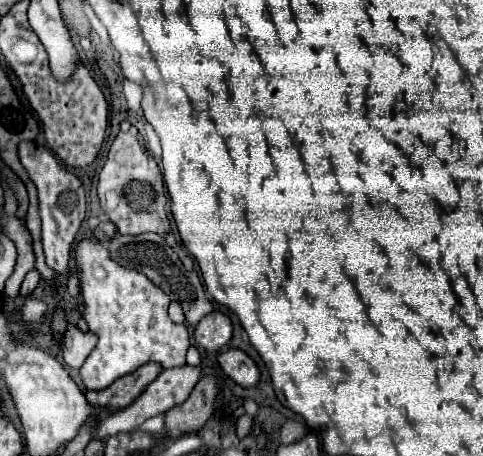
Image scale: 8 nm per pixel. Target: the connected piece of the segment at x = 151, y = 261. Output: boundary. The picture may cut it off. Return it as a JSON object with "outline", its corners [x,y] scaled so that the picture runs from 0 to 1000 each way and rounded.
{"outline":[[[240,511],[224,529],[224,550],[240,577],[298,599],[323,629],[331,629],[340,643],[348,643],[356,660],[373,664],[381,678],[389,713],[406,717],[418,695],[439,686],[439,664],[435,664],[435,656],[431,656],[414,612],[410,612],[410,599],[406,594],[389,599],[373,581],[373,568],[364,564],[364,555],[356,555],[356,546],[348,546],[344,529],[331,515],[323,515],[323,511],[294,511],[294,515],[248,515],[248,511]]]}

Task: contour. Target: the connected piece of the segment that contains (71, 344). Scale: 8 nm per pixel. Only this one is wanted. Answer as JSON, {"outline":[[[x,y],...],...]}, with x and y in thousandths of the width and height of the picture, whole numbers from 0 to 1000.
{"outline":[[[141,713],[141,726],[133,730],[133,739],[124,748],[137,800],[149,809],[166,809],[170,796],[178,792],[178,783],[199,761],[199,748],[203,748],[203,739],[195,730],[186,730],[186,726],[170,730],[153,713]]]}

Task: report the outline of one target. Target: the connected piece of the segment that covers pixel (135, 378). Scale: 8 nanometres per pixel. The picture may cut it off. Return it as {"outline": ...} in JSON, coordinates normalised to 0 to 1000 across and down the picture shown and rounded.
{"outline":[[[298,800],[282,818],[265,827],[248,827],[244,836],[232,840],[232,849],[215,857],[178,857],[182,884],[203,888],[203,893],[228,893],[228,897],[248,897],[257,888],[269,888],[302,844],[311,844],[335,809],[327,800]]]}

